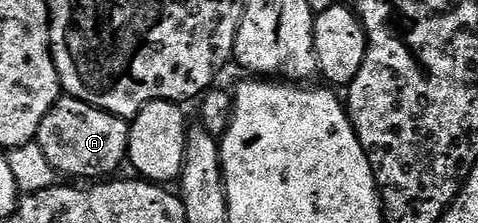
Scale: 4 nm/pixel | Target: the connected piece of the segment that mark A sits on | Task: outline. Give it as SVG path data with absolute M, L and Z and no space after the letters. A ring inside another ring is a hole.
M69 95L59 96L58 102L50 108L48 115L40 123L36 143L40 151L44 151L44 159L53 167L55 174L66 179L78 179L74 177L94 177L90 179L106 179L121 167L122 161L127 160L130 152L130 126L127 118L117 117L103 109L97 109L95 105L84 103L80 99Z

